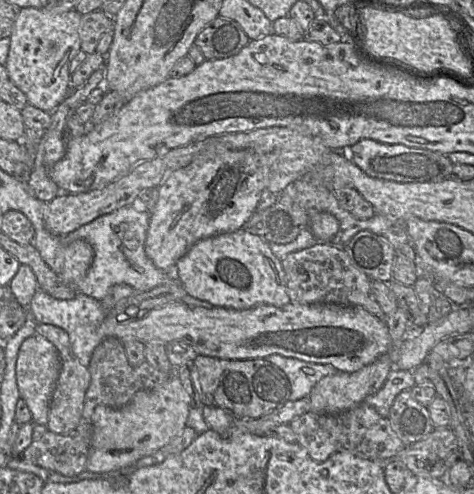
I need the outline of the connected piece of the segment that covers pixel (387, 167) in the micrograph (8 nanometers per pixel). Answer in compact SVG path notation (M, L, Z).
M361 139L348 150L349 159L370 177L395 182L438 182L451 175L454 162L450 154L409 147L403 144L384 144L373 139Z

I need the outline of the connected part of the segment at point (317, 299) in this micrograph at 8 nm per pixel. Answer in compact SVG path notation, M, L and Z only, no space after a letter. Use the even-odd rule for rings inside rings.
M318 243L288 254L281 263L286 278L286 291L291 303L361 306L385 321L386 314L376 301L371 288L371 279L353 265L343 247L331 243Z

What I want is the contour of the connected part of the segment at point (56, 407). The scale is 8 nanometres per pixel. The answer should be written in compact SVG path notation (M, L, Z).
M38 324L36 334L44 337L56 347L61 360L61 369L50 401L46 427L55 434L66 434L80 423L91 375L88 368L73 353L69 335L65 330L50 324Z

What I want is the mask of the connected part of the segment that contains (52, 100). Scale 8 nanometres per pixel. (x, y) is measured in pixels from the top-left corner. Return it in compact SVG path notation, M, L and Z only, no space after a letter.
M21 8L10 38L9 52L5 63L10 80L26 95L28 102L46 112L53 112L70 90L70 62L81 50L81 14L76 10L52 11L45 8Z

